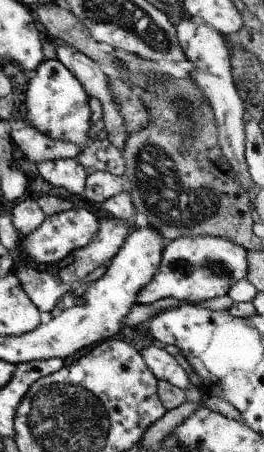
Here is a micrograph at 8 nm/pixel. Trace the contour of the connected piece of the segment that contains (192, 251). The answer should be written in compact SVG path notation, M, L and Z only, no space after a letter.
M189 236L173 240L162 253L158 272L138 293L137 304L153 303L164 298L175 298L199 305L205 300L227 295L239 280L246 279L247 250L223 237Z

